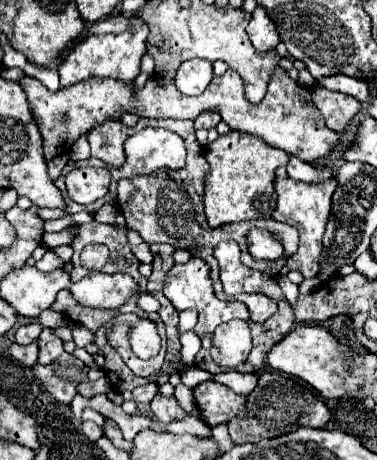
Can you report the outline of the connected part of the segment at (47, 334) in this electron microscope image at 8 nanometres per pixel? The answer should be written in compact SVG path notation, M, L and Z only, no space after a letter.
M44 329L40 333L40 355L38 355L38 363L48 365L48 363L56 361L62 353L64 353L64 341L54 335L54 329Z

